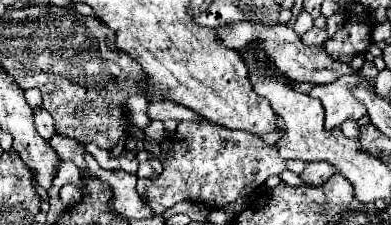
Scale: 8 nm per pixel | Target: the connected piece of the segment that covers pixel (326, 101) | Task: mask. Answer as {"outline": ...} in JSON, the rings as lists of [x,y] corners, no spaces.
{"outline":[[[355,74],[341,76],[331,84],[319,84],[309,94],[319,98],[325,108],[325,128],[331,130],[333,126],[341,126],[345,120],[361,120],[367,116],[365,104],[361,104],[353,96],[353,88],[357,86],[359,78]]]}

